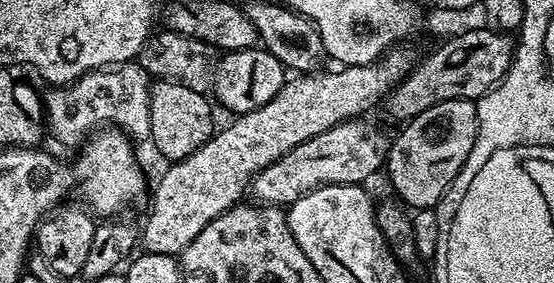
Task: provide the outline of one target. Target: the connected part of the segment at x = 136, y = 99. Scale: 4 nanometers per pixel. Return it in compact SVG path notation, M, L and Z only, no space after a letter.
M126 61L117 68L86 72L72 84L57 85L46 91L46 128L49 136L64 146L79 147L92 133L107 126L121 128L137 143L144 144L150 139L152 77L140 63Z

